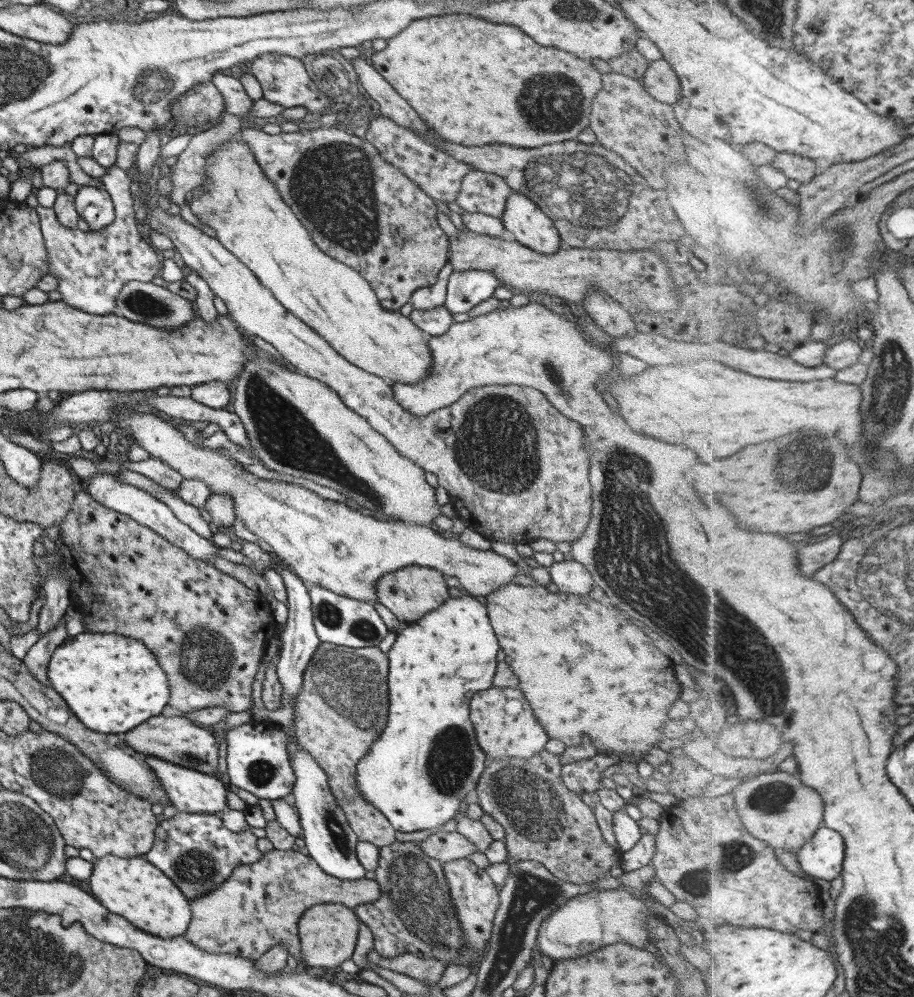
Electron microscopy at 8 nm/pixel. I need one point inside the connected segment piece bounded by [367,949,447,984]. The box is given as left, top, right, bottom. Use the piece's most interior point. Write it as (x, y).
(429, 970)

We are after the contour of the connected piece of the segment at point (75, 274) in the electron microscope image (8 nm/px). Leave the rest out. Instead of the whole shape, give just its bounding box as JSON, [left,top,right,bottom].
[35,165,160,315]

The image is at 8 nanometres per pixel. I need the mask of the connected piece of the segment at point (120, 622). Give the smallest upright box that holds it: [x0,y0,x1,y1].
[31,488,277,713]

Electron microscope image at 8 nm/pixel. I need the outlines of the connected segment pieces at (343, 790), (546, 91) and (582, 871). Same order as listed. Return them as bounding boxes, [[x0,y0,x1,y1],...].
[[294,642,394,849],[371,13,601,147],[473,749,620,884]]

